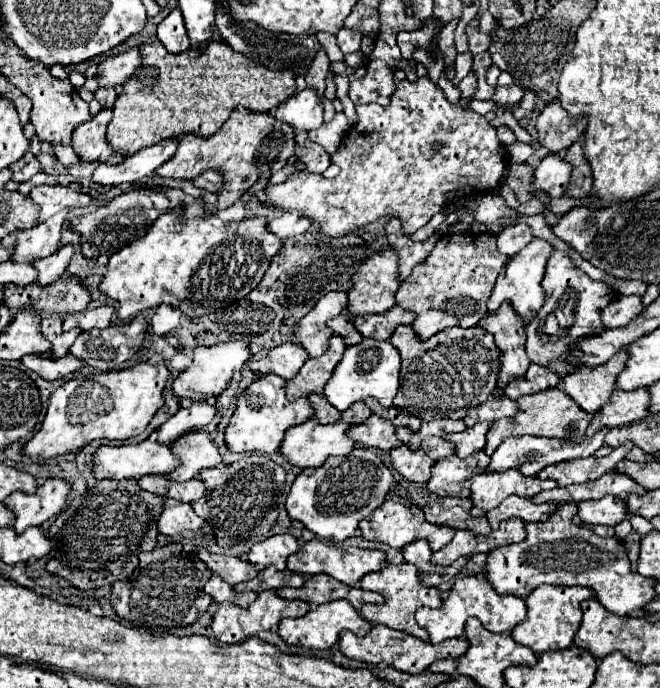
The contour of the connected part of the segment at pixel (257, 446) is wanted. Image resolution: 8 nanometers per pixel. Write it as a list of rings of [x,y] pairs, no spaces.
[[[267,374],[255,380],[249,388],[245,388],[237,396],[235,412],[225,428],[225,444],[231,452],[273,454],[279,450],[285,430],[291,426],[299,426],[309,418],[311,418],[311,406],[307,406],[307,398],[287,402],[285,380],[275,374]]]

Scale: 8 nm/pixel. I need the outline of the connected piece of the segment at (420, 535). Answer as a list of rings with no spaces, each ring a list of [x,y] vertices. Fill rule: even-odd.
[[[385,500],[375,512],[371,512],[371,516],[367,516],[363,522],[359,522],[359,530],[361,530],[361,536],[365,540],[373,540],[373,542],[385,542],[389,544],[391,548],[397,548],[401,550],[403,546],[415,542],[415,540],[427,540],[429,542],[429,548],[433,552],[441,550],[445,544],[451,542],[453,538],[453,532],[451,528],[447,526],[431,526],[425,522],[423,518],[423,512],[415,506],[405,506],[401,504],[399,500]]]

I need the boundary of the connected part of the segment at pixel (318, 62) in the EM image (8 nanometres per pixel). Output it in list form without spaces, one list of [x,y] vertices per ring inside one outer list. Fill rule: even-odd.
[[[321,50],[315,56],[315,62],[311,64],[311,70],[305,74],[307,86],[317,92],[319,100],[323,100],[323,90],[325,90],[325,78],[327,78],[327,74],[329,74],[329,58],[327,58],[325,50]]]

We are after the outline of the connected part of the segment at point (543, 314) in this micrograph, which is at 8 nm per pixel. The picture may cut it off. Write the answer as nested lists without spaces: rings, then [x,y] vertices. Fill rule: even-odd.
[[[553,250],[551,256],[547,258],[541,288],[545,292],[545,306],[539,310],[537,318],[533,318],[533,322],[529,326],[525,326],[527,356],[531,358],[531,362],[535,362],[539,366],[547,366],[549,370],[557,372],[559,376],[567,376],[567,374],[575,372],[577,366],[561,362],[559,356],[567,354],[569,342],[575,342],[589,334],[599,334],[603,330],[601,310],[611,302],[613,292],[607,284],[591,280],[561,250]]]

